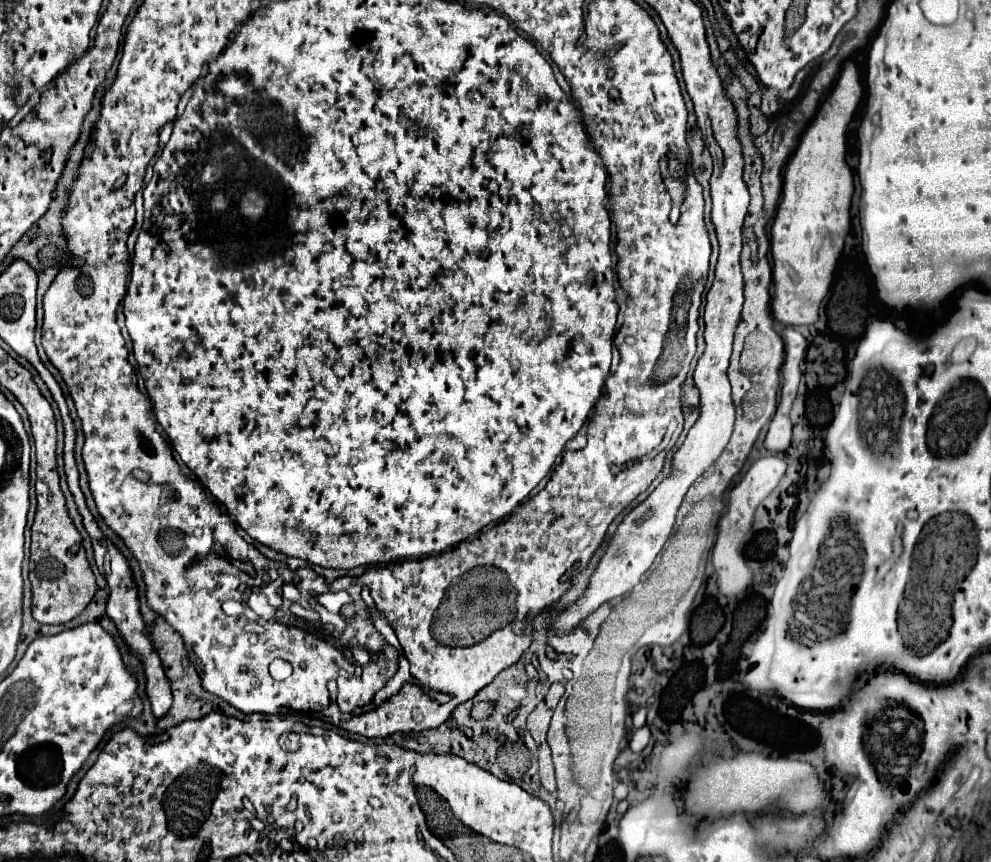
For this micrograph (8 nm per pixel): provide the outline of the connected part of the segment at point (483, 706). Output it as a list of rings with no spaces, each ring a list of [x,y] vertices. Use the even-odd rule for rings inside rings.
[[[475,703],[471,709],[471,719],[475,721],[489,719],[489,715],[493,715],[493,703]]]

